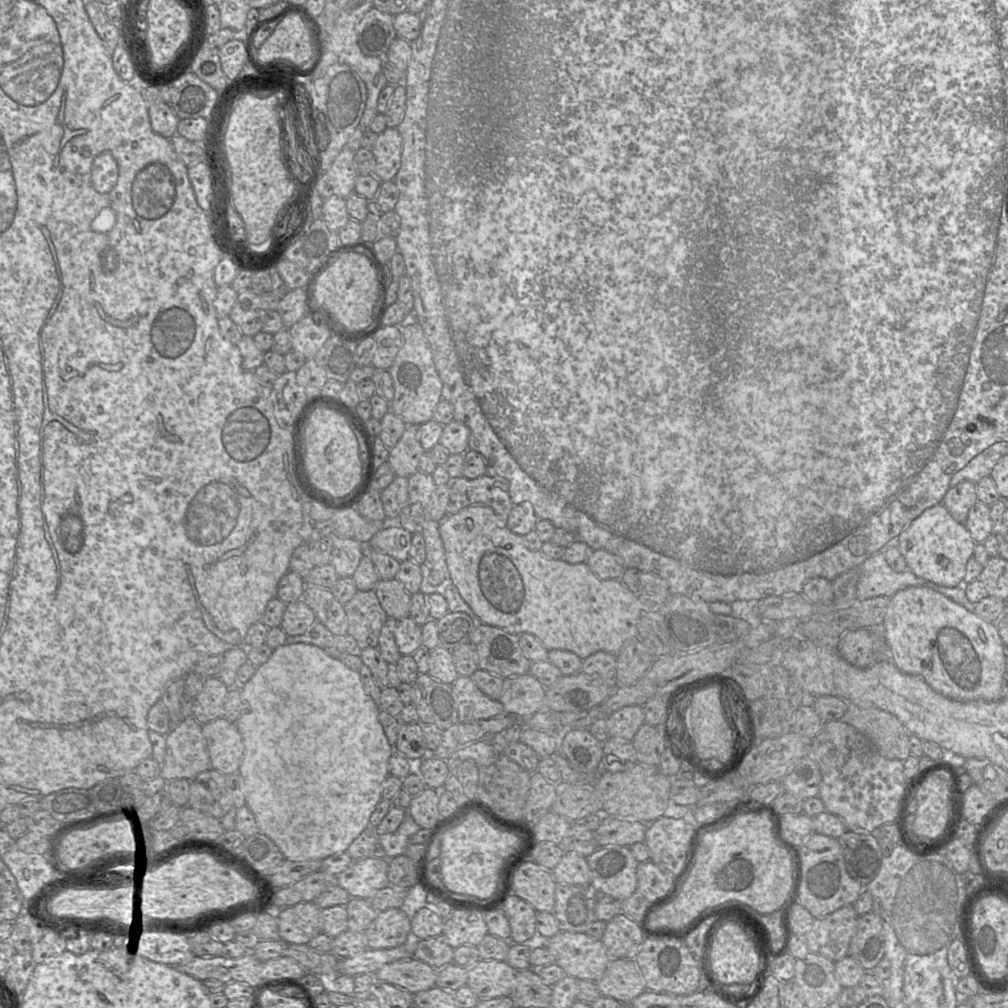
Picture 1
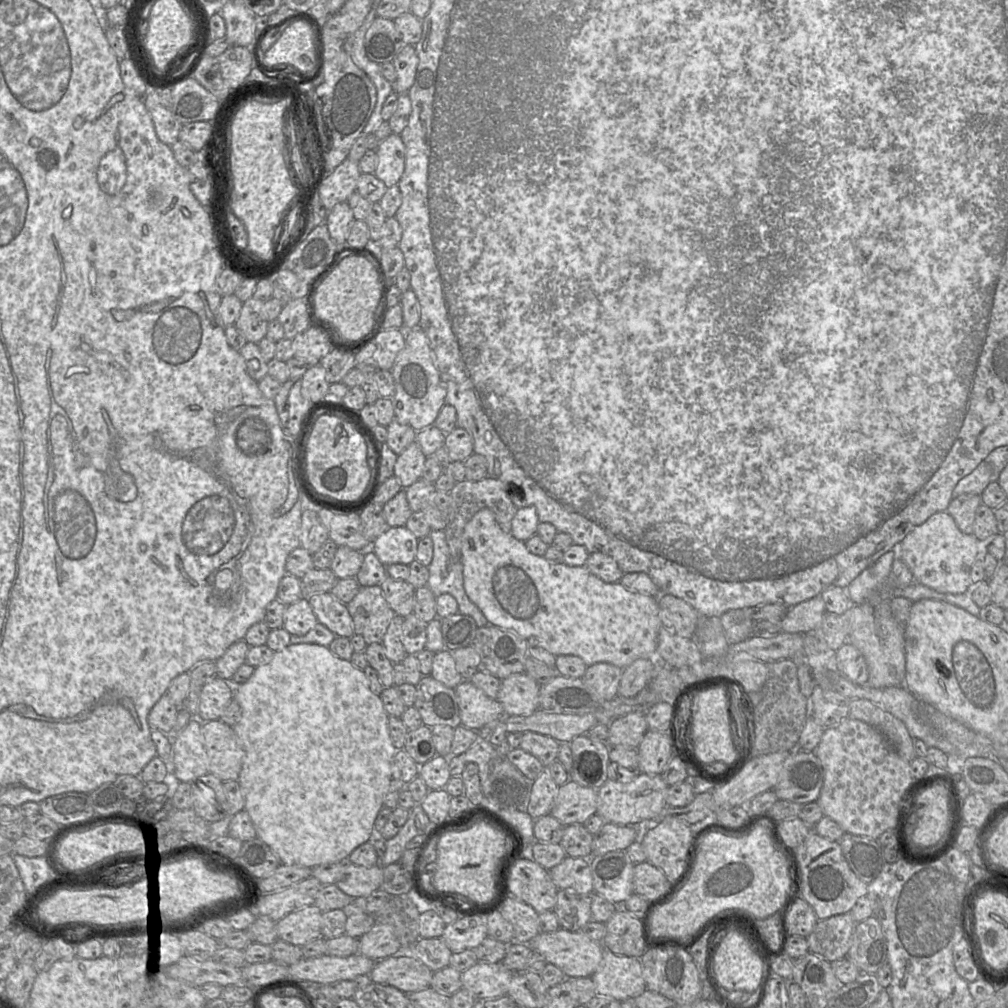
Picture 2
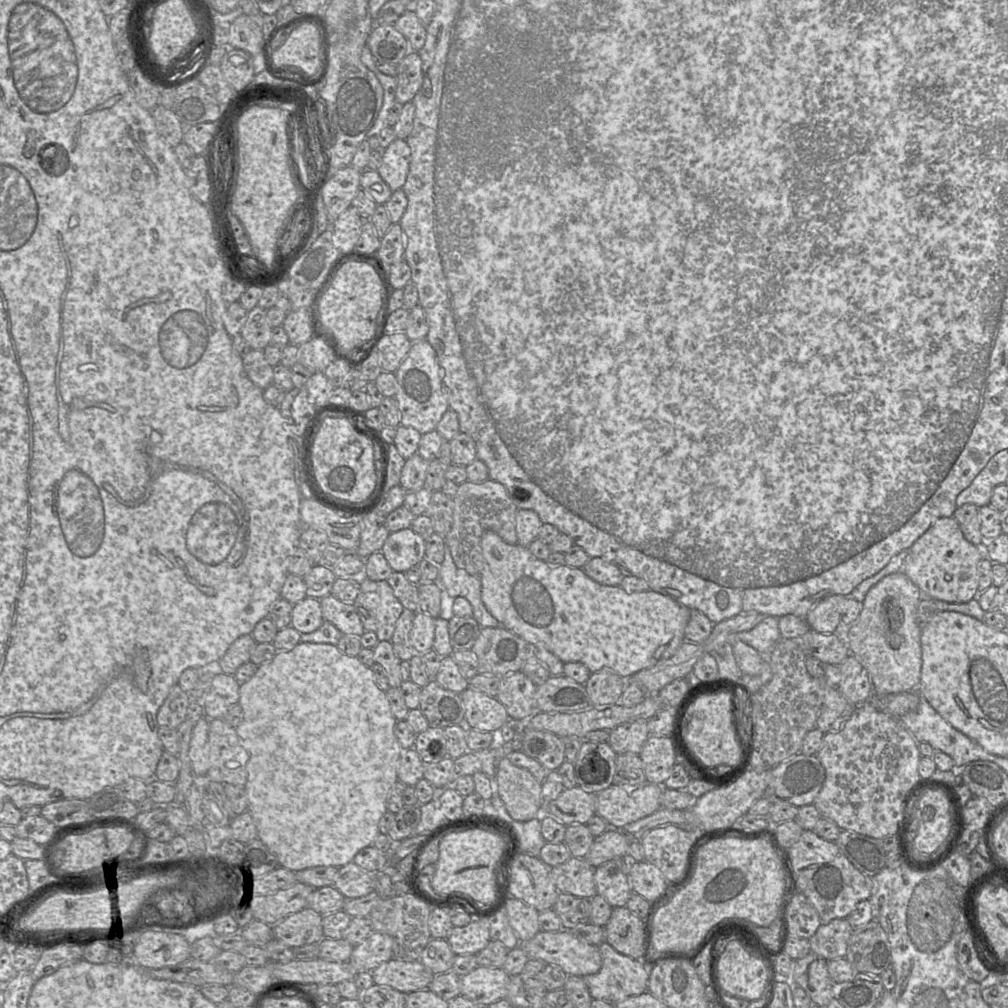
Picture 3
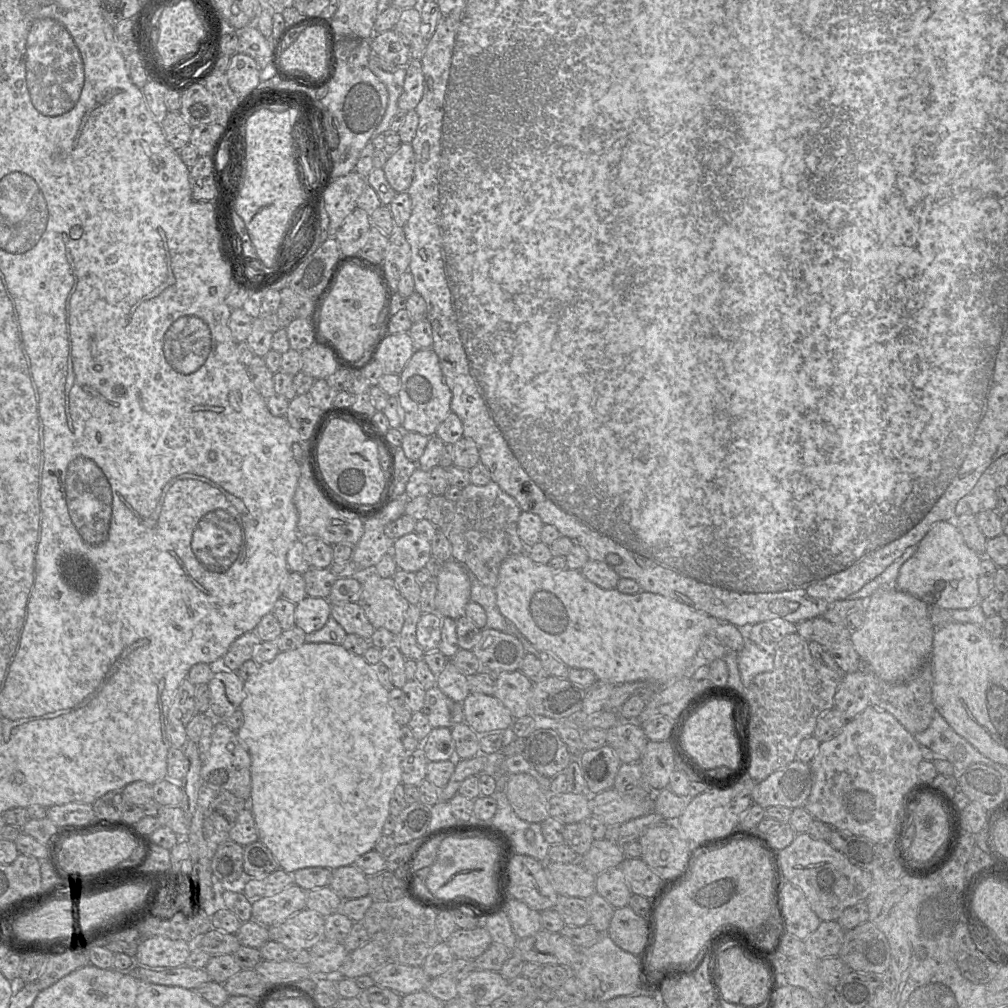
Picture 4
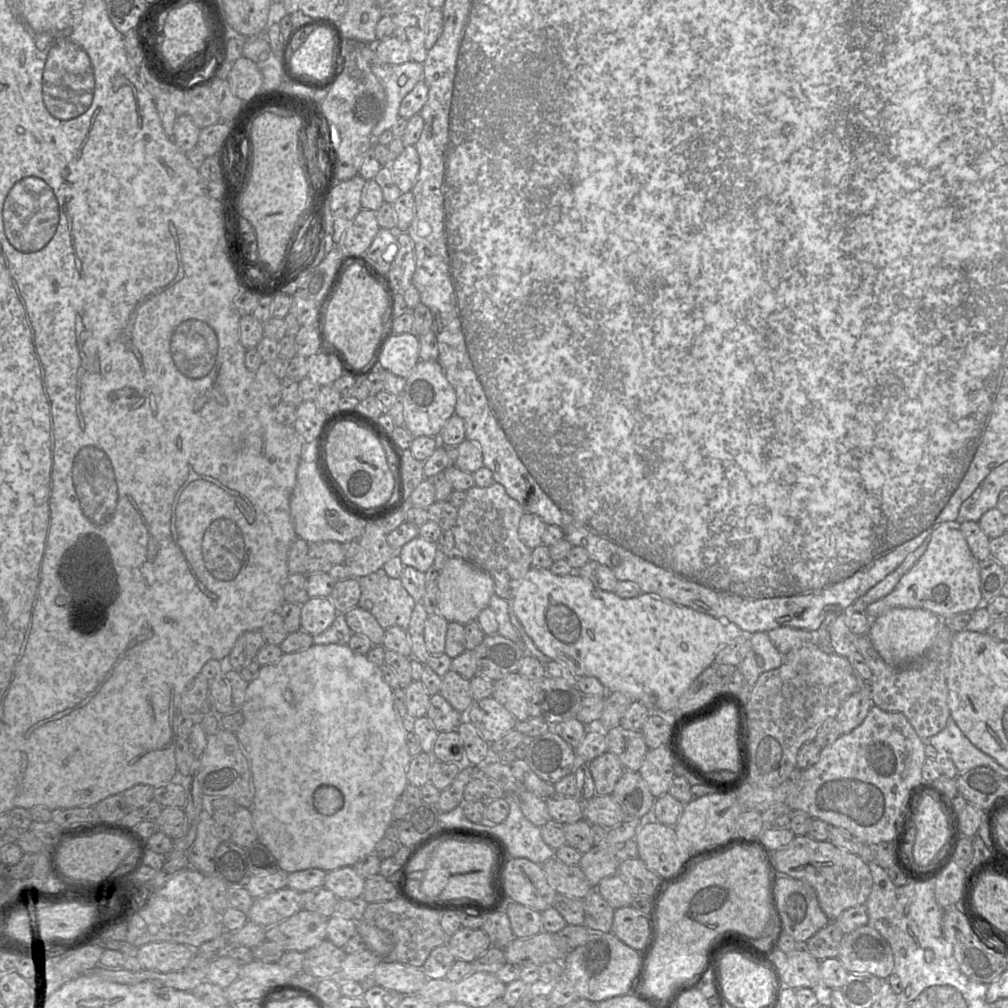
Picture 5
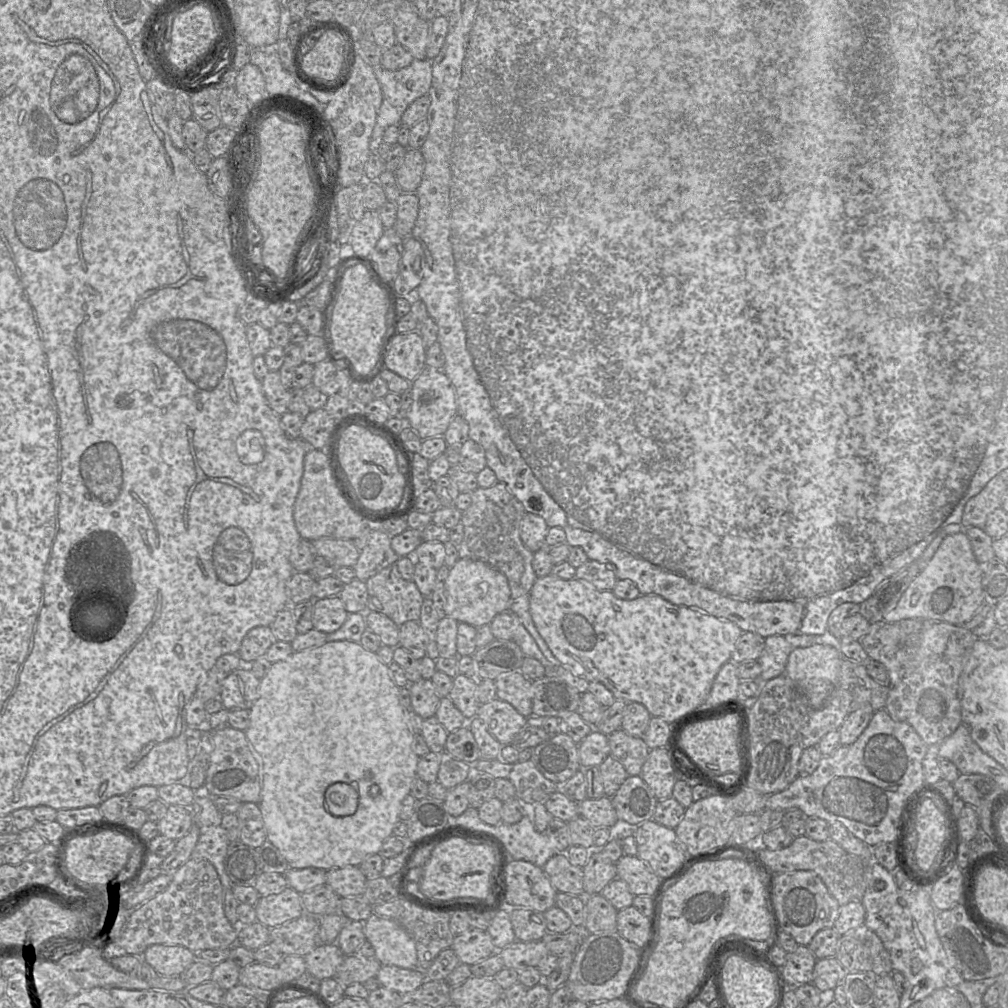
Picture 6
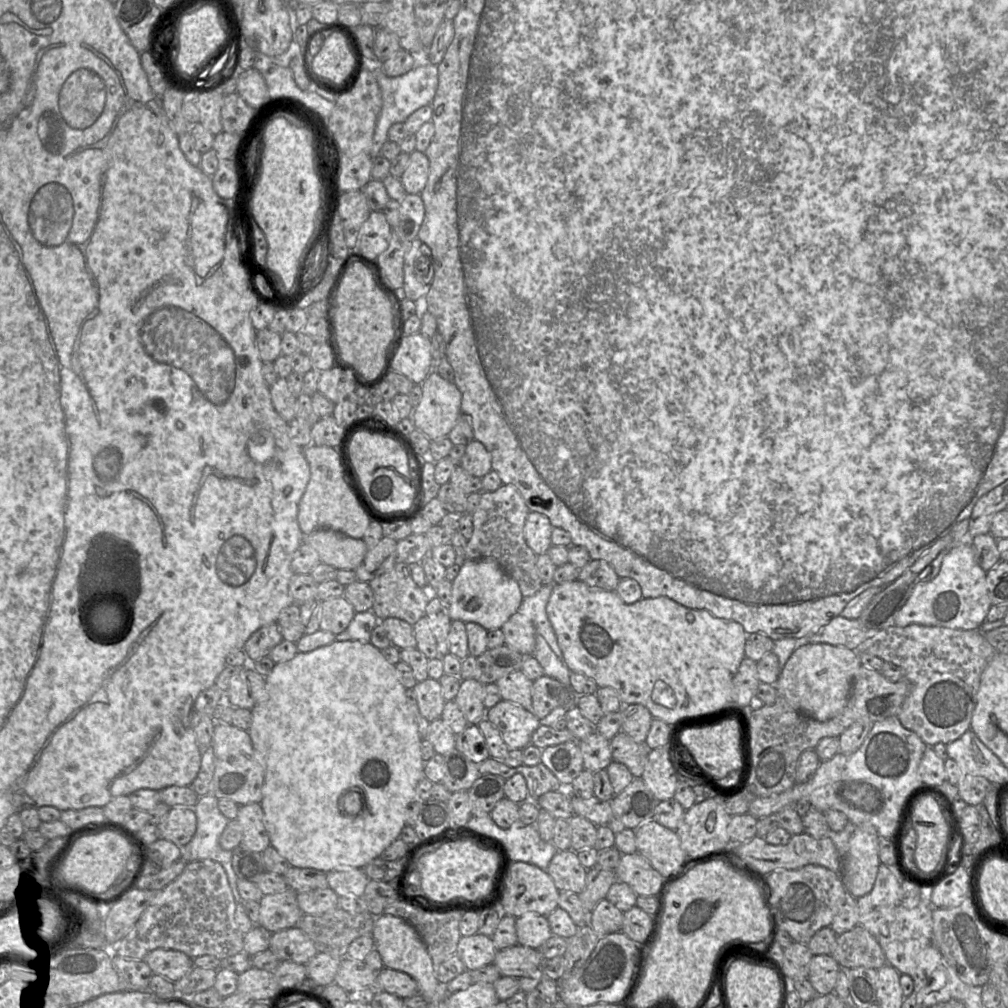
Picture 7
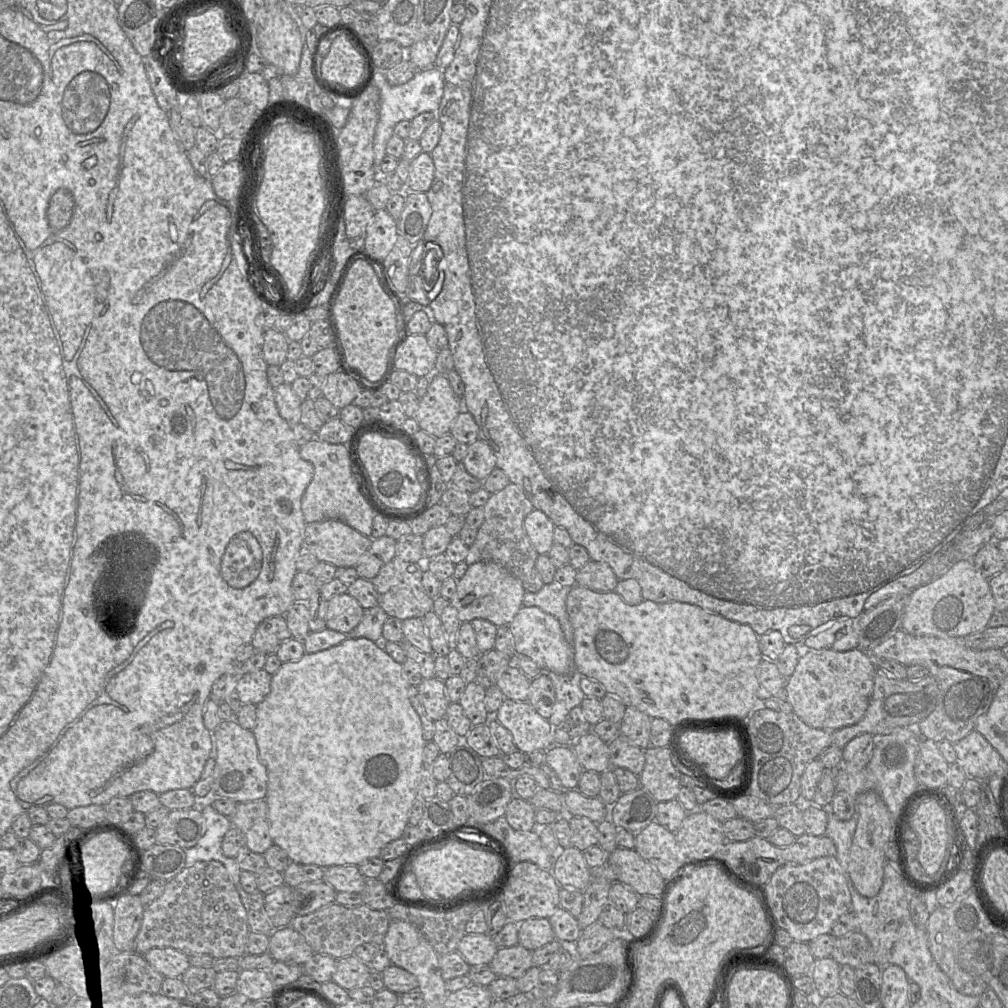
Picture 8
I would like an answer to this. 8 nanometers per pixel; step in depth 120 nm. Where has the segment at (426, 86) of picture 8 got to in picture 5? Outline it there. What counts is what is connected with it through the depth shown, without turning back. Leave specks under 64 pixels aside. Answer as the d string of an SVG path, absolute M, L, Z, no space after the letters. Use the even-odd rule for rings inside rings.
M409 61L401 65L370 66L386 94L384 113L373 129L370 146L378 145L379 137L391 130L399 116L402 100L416 84L424 80L423 64Z

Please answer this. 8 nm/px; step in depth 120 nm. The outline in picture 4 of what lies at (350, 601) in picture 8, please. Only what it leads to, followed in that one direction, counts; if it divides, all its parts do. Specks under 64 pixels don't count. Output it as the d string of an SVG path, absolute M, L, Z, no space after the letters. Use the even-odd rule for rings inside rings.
M307 596L297 605L294 613L295 626L306 634L320 630L331 617L331 603L327 598Z

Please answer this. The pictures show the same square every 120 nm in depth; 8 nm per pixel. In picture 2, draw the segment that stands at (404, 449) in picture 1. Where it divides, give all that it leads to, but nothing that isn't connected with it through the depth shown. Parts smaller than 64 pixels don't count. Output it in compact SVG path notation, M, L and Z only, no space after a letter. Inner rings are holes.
M416 441L397 456L394 475L405 489L422 478L427 456Z

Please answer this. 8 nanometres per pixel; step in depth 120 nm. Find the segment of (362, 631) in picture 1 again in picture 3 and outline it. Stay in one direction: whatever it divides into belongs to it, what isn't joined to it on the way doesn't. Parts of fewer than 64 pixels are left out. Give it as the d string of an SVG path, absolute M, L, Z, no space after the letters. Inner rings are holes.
M361 575L360 592L353 604L365 631L374 632L379 641L391 641L404 607L387 580L373 581Z

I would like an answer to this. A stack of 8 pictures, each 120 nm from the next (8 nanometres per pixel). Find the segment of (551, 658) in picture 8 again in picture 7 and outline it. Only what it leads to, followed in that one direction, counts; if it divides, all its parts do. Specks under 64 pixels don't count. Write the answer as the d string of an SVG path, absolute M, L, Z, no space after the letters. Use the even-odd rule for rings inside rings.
M516 612L506 621L501 629L504 633L505 645L524 656L533 655L538 632L529 618Z

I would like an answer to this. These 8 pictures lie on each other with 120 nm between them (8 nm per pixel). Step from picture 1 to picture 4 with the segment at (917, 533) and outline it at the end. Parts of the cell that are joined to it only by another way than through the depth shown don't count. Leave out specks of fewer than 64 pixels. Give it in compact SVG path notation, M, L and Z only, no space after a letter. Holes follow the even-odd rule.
M954 521L932 526L917 550L900 568L895 587L924 602L946 610L967 609L980 603L978 576L982 557L965 543Z

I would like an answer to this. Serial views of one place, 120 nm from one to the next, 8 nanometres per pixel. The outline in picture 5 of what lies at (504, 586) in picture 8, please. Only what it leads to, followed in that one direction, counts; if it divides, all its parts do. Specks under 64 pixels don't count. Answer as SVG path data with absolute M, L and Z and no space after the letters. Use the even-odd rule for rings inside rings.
M451 556L437 580L439 588L438 613L448 622L466 625L476 621L479 613L489 607L495 593L494 580L489 573L474 566L460 556Z

